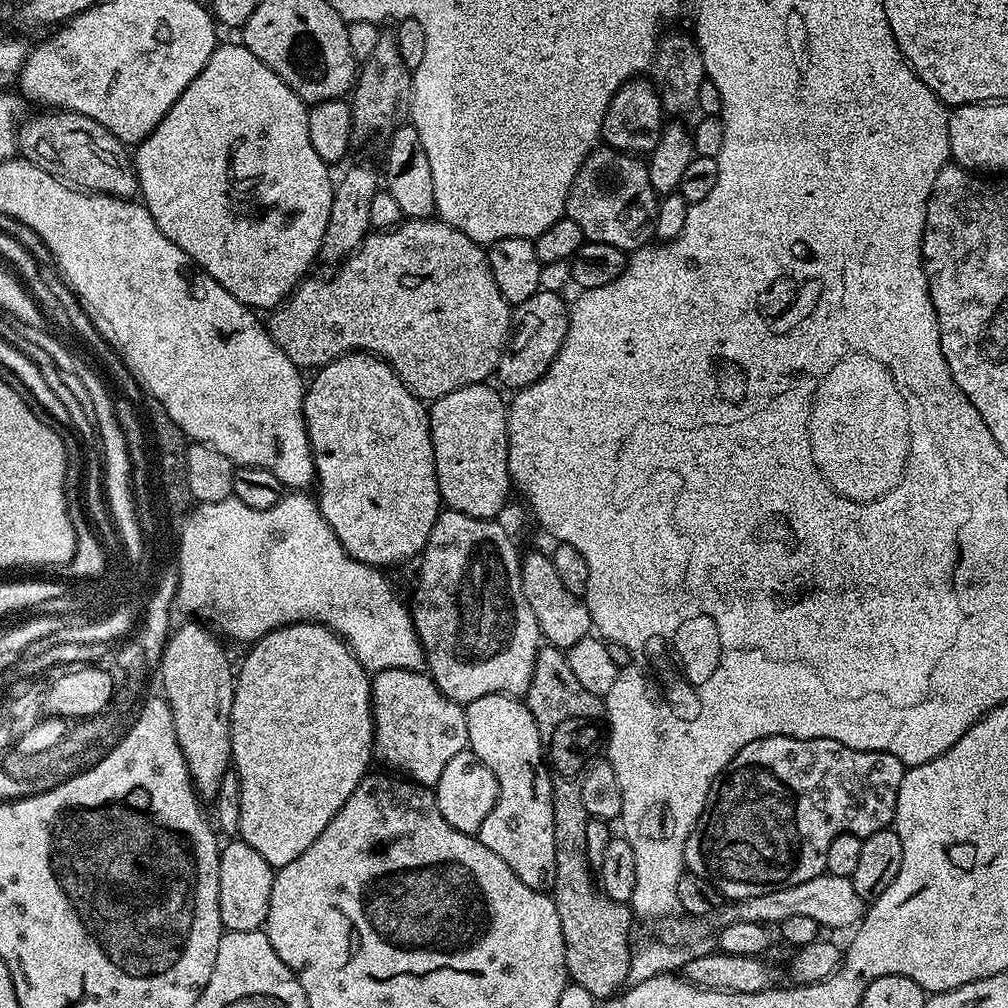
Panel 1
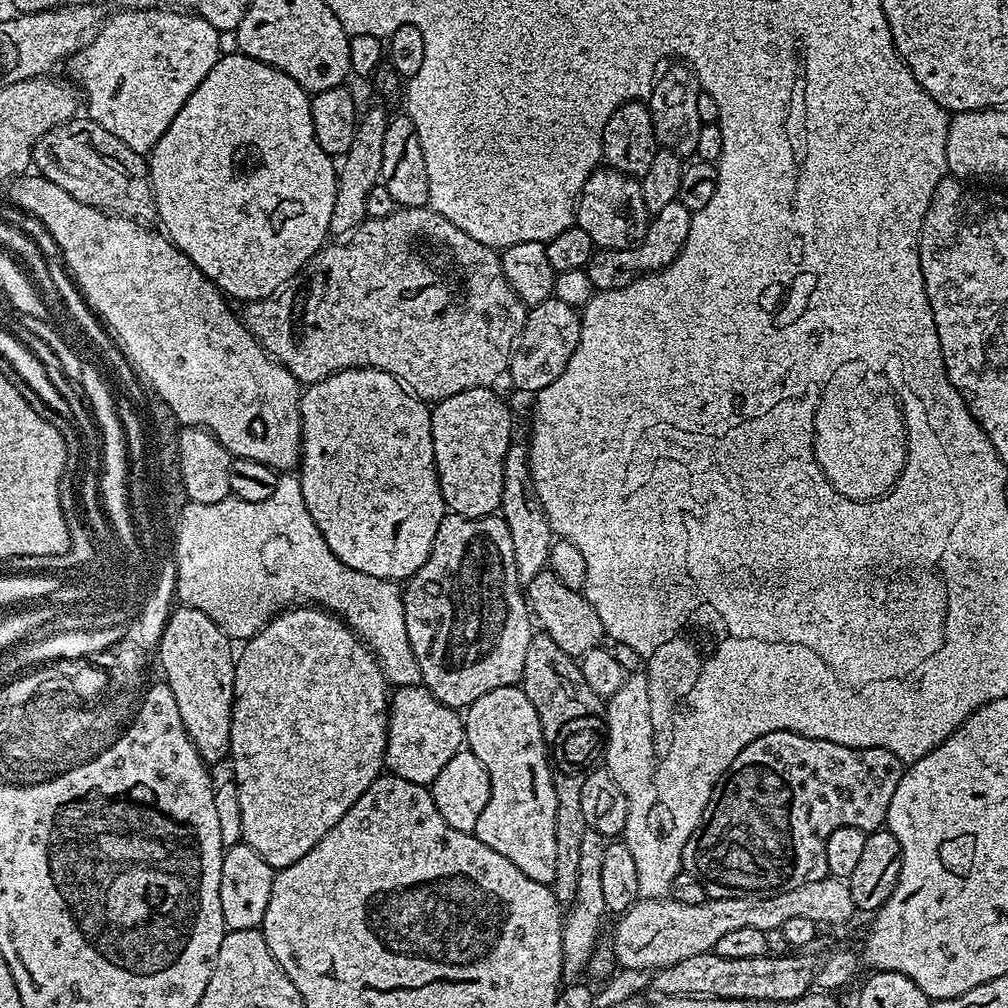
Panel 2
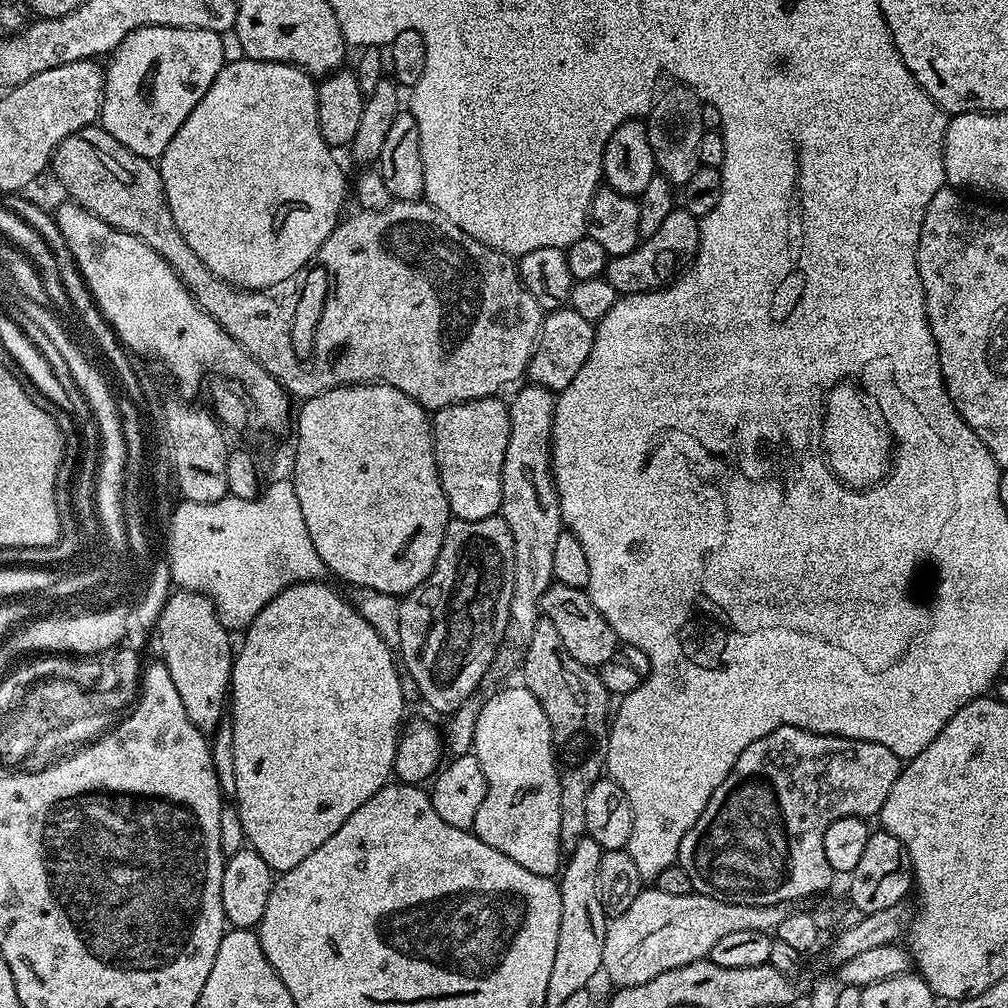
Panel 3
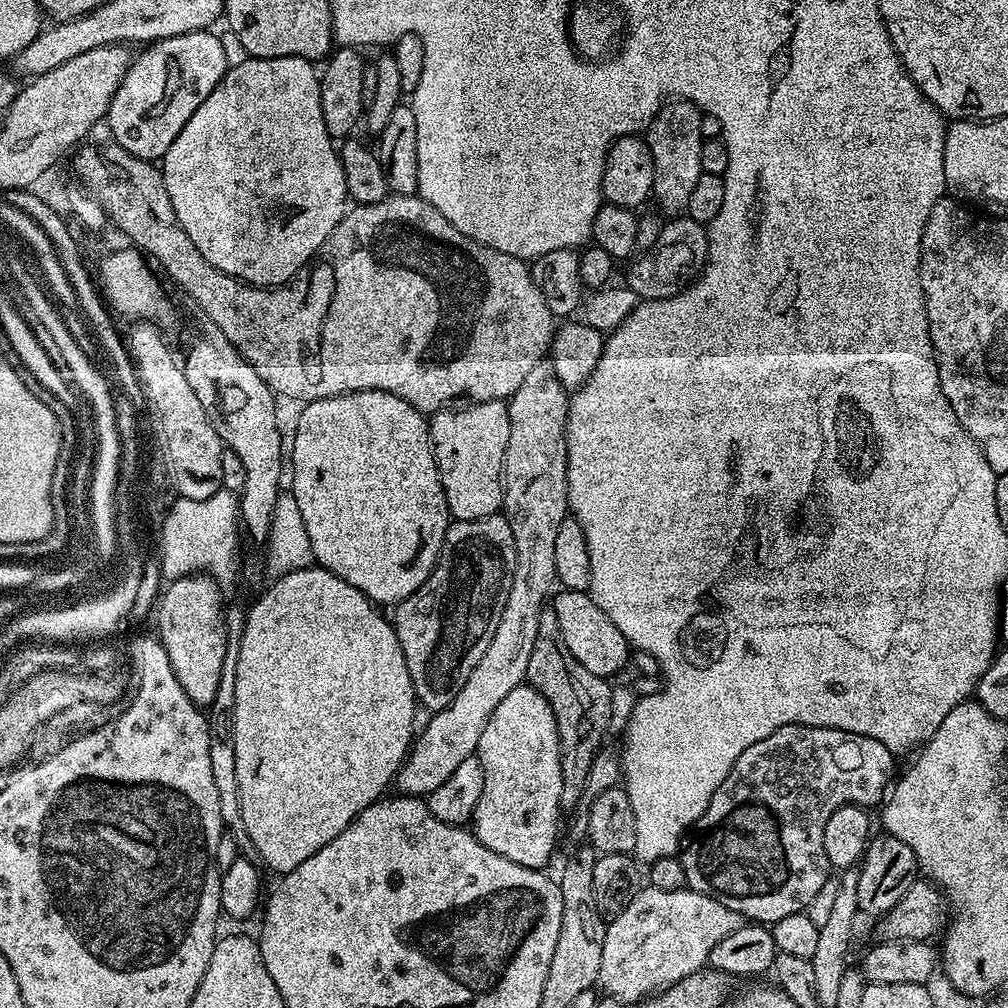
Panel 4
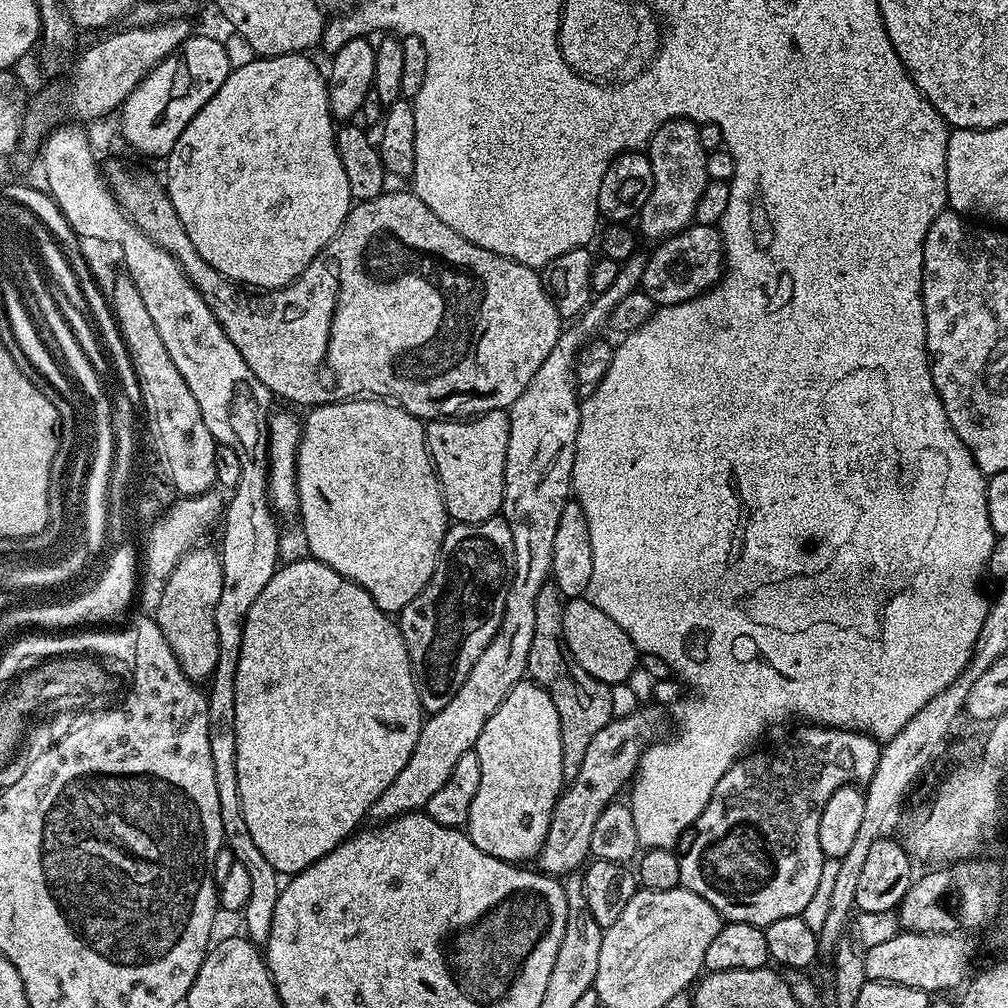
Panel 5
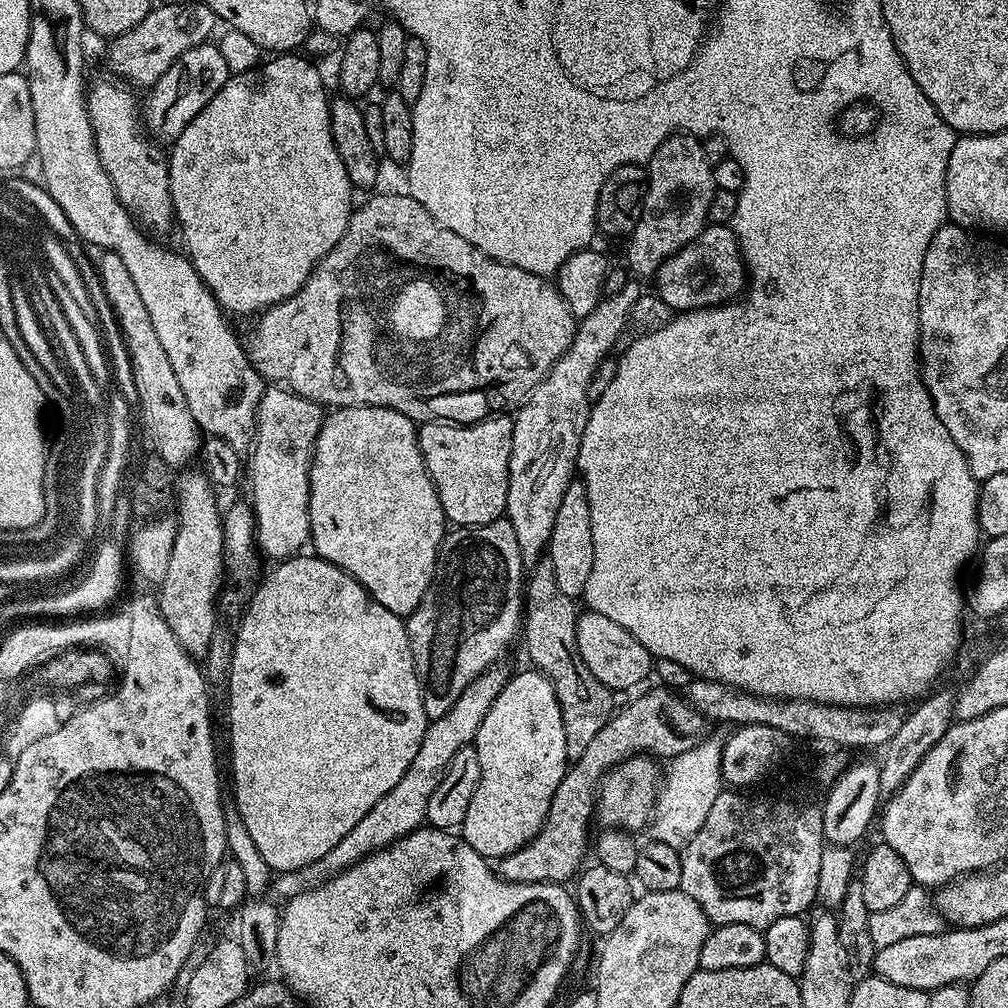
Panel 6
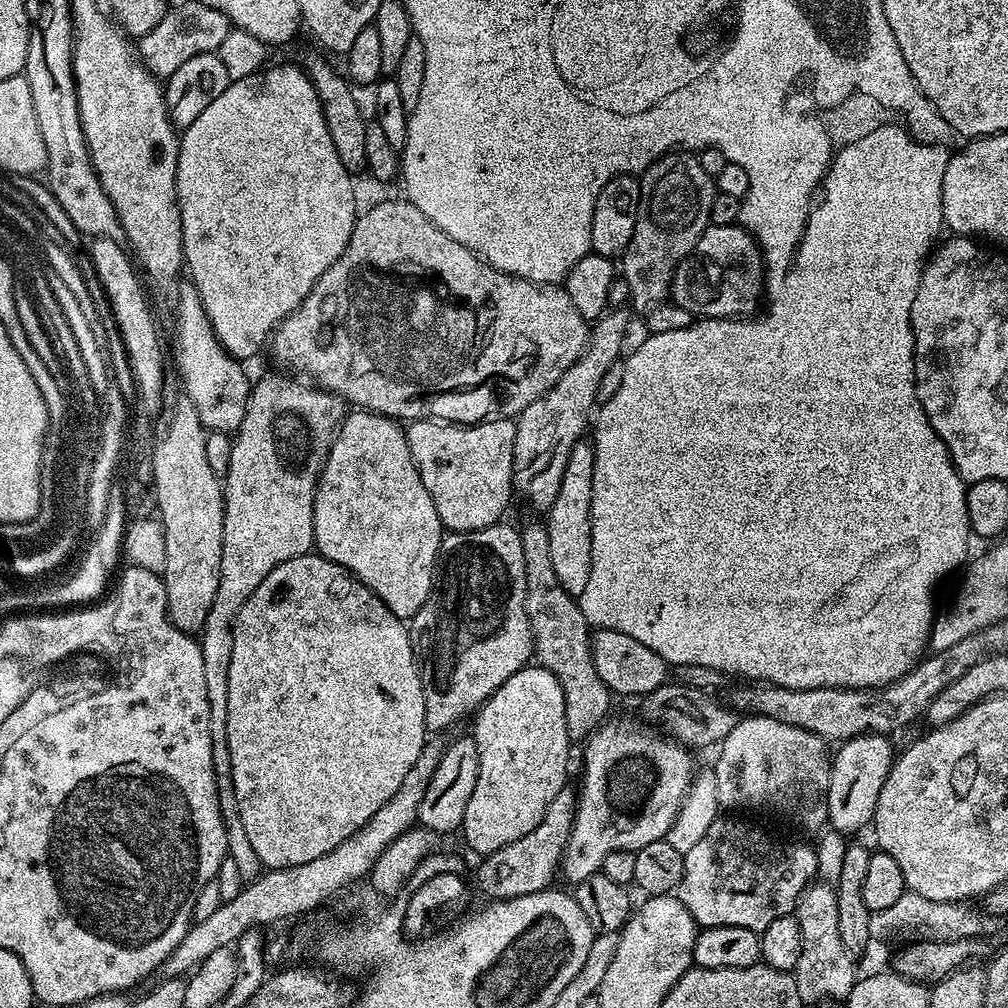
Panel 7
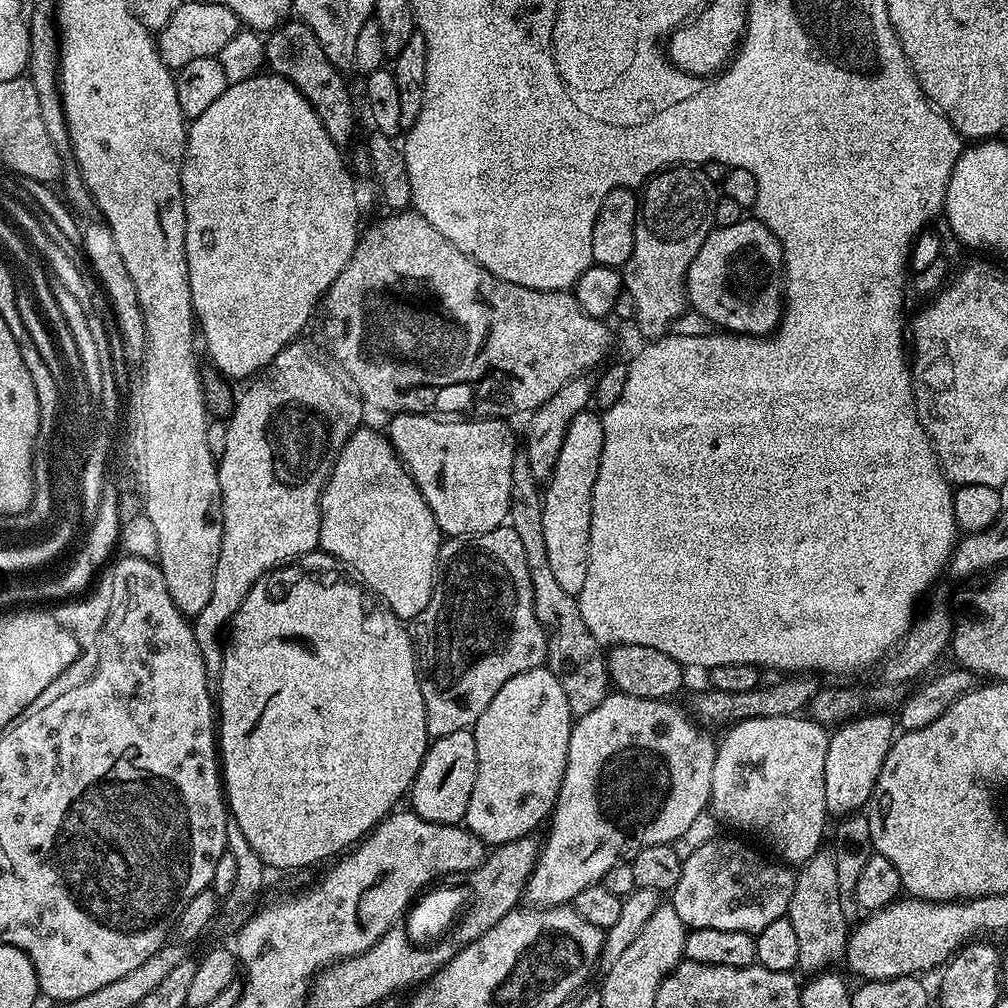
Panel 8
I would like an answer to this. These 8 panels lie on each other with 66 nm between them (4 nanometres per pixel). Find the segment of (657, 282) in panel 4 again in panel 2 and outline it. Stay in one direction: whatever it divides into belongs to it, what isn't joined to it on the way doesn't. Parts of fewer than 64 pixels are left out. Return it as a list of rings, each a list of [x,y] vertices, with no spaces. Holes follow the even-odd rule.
[[[676,199],[651,217],[647,234],[633,248],[596,248],[586,267],[593,289],[609,292],[615,288],[630,286],[630,282],[634,282],[638,277],[647,276],[649,272],[658,272],[661,268],[670,266],[670,262],[678,258],[690,234],[692,213]]]

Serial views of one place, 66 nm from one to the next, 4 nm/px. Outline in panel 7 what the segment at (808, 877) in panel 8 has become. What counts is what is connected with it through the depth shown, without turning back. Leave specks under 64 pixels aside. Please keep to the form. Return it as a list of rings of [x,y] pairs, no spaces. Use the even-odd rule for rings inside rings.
[[[823,882],[813,883],[804,889],[794,913],[798,930],[802,930],[802,953],[798,958],[793,976],[798,994],[806,1006],[812,1006],[826,998],[847,999],[850,990],[856,984],[858,972],[854,970],[855,961],[842,942],[838,930],[838,898],[833,885]]]

